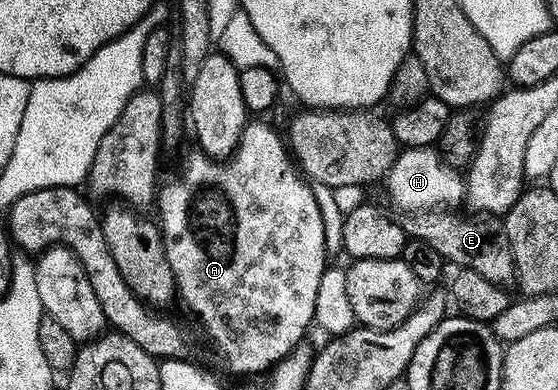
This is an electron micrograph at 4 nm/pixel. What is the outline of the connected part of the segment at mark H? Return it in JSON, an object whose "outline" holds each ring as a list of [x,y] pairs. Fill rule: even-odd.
{"outline":[[[433,147],[402,148],[396,162],[384,177],[390,196],[403,208],[403,213],[454,210],[466,199],[466,182],[463,173],[445,163]]]}

